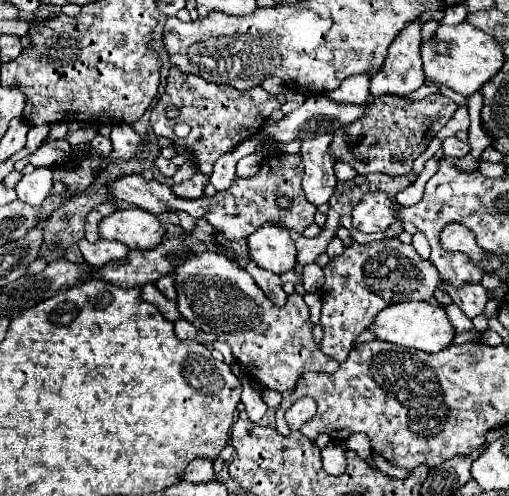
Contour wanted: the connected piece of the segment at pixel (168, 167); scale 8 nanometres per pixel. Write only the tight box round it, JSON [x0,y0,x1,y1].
[154,155,176,177]

